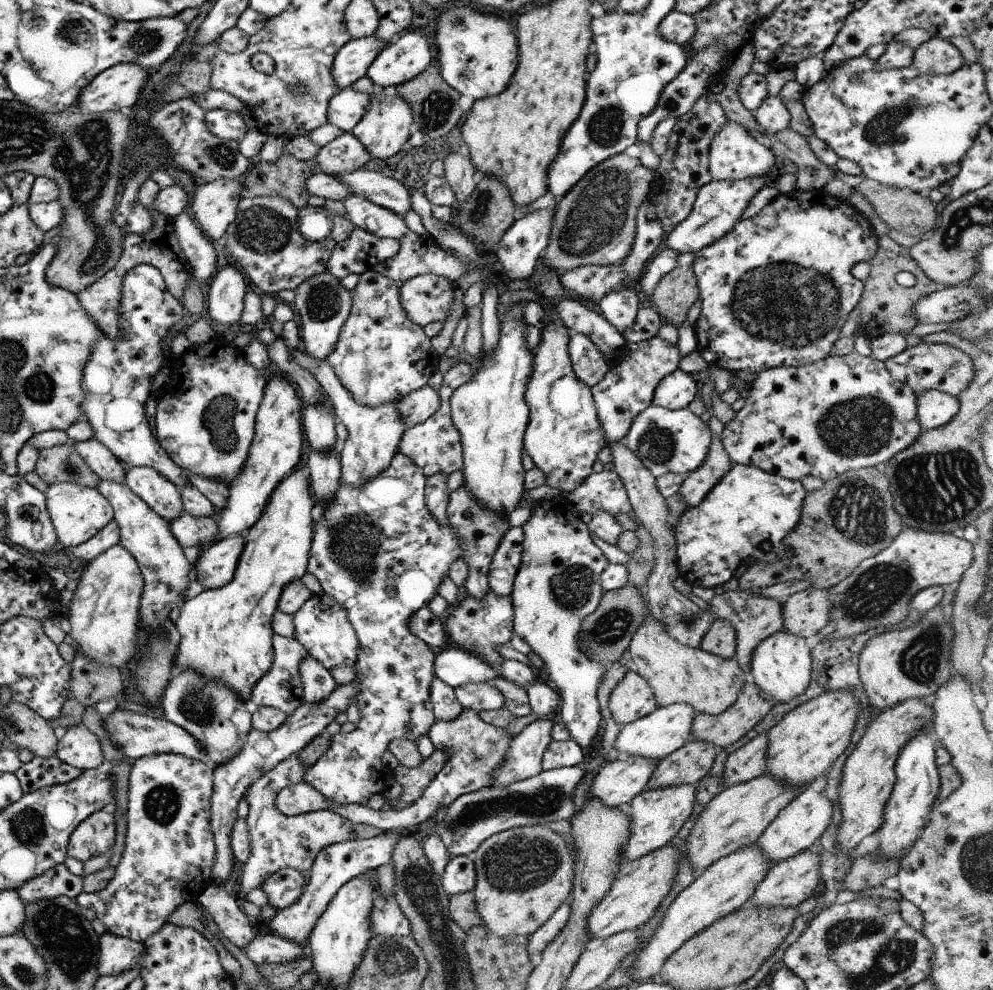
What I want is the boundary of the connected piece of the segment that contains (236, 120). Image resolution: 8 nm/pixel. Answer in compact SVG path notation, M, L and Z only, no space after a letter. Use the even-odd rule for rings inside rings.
M210 110L205 112L205 124L219 139L226 144L239 143L249 131L246 122L236 112L228 110Z

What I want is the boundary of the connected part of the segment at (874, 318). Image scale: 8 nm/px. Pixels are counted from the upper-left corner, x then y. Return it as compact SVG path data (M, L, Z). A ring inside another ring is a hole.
M879 248L876 255L869 261L872 271L870 276L863 282L864 293L860 304L860 325L861 329L866 328L872 335L882 335L885 333L902 333L906 335L917 325L916 318L912 316L912 304L918 302L920 298L928 296L939 289L939 286L930 281L918 264L910 255L898 255L888 250ZM899 272L910 272L916 277L916 284L911 288L904 288L896 282L896 274Z

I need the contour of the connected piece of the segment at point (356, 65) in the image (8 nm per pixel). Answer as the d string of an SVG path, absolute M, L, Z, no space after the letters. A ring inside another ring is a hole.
M374 35L360 38L360 40L351 39L334 56L332 78L336 86L340 90L352 87L354 82L367 75L367 69L387 46L388 42Z

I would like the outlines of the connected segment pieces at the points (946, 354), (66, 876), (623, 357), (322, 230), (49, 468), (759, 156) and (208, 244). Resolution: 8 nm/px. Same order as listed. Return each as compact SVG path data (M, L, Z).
M922 342L918 346L908 347L900 354L888 358L884 364L894 380L908 384L917 396L935 389L958 397L960 392L968 388L968 384L974 378L974 366L972 366L970 356L964 354L962 350L946 344L928 345Z
M61 863L24 882L20 888L16 888L16 892L24 903L51 900L60 896L76 900L82 892L82 882L83 877L74 876Z
M658 336L638 343L627 342L613 355L618 358L618 363L609 366L604 378L590 388L604 432L604 444L608 448L616 442L622 442L636 416L653 404L656 386L662 378L679 368L680 358L679 346L672 346Z
M307 205L298 212L298 230L304 240L308 242L324 241L331 237L333 218L329 215L326 206L317 207Z
M71 440L61 446L40 449L35 472L49 486L56 482L70 482L96 489L101 480L82 460Z
M728 121L726 126L714 136L708 154L708 172L712 181L748 180L748 178L768 177L780 164L769 147L758 143L740 124Z
M180 214L174 218L176 240L188 260L189 272L199 283L212 276L216 270L216 250L209 238L202 234L199 226L190 218L190 214Z

